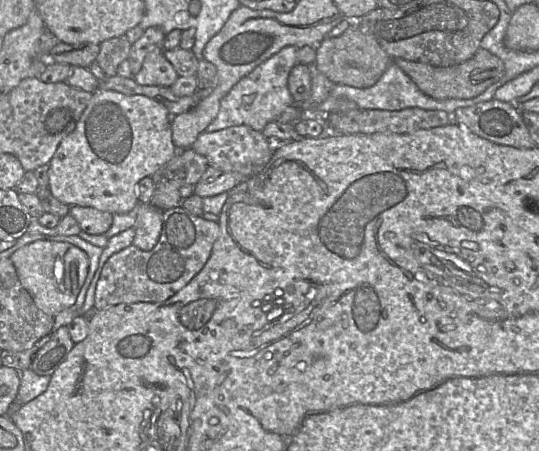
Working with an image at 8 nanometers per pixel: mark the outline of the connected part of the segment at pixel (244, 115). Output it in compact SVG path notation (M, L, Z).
M293 45L283 47L242 77L221 100L218 114L207 126L205 132L239 125L249 126L262 132L267 123L276 121L287 107L294 105L294 99L288 89L288 76L291 69L298 64L297 48Z

